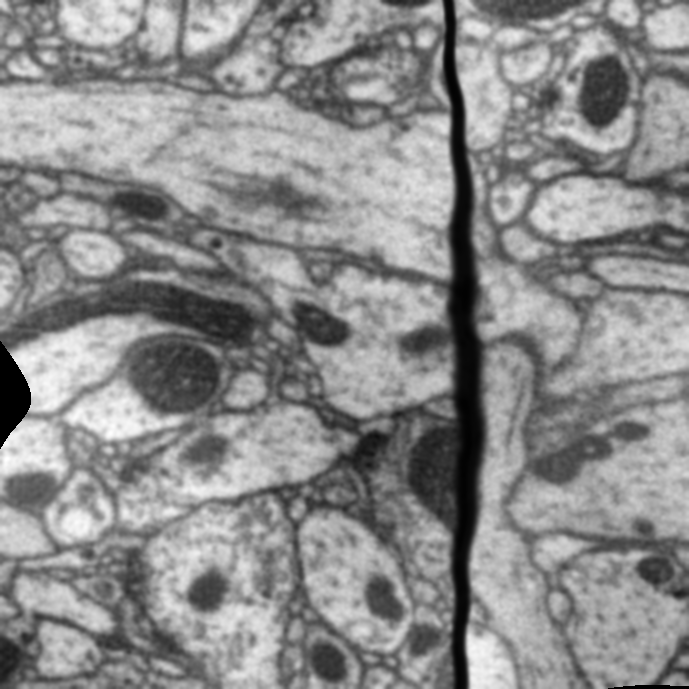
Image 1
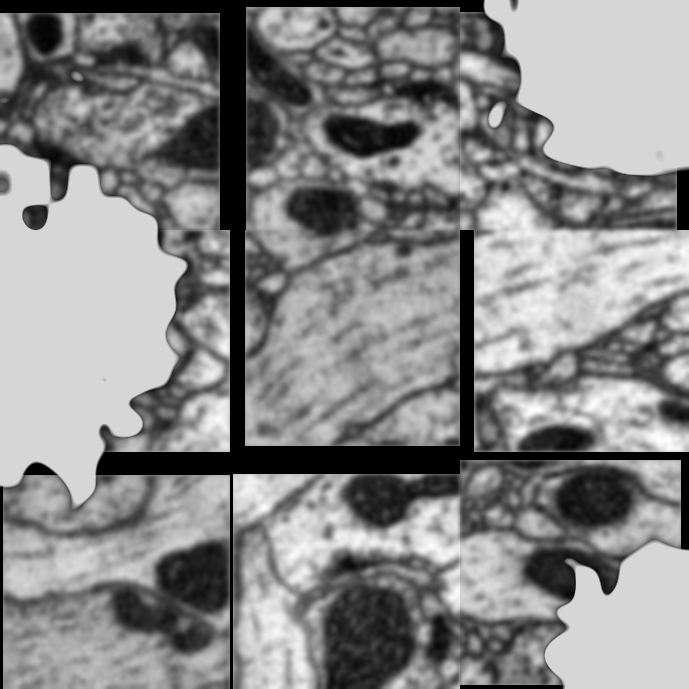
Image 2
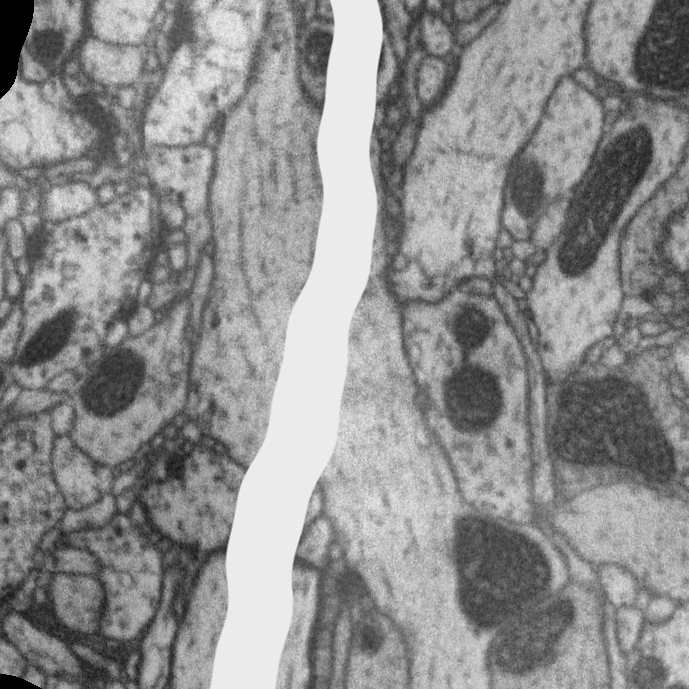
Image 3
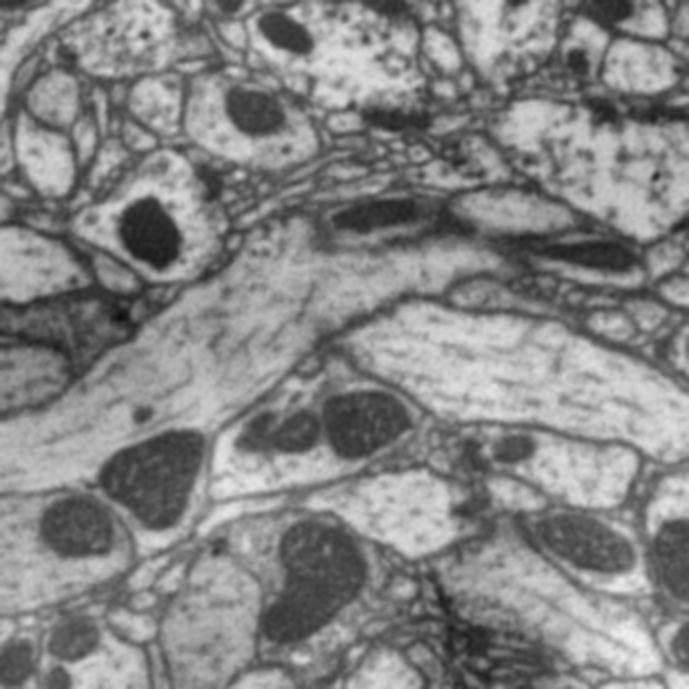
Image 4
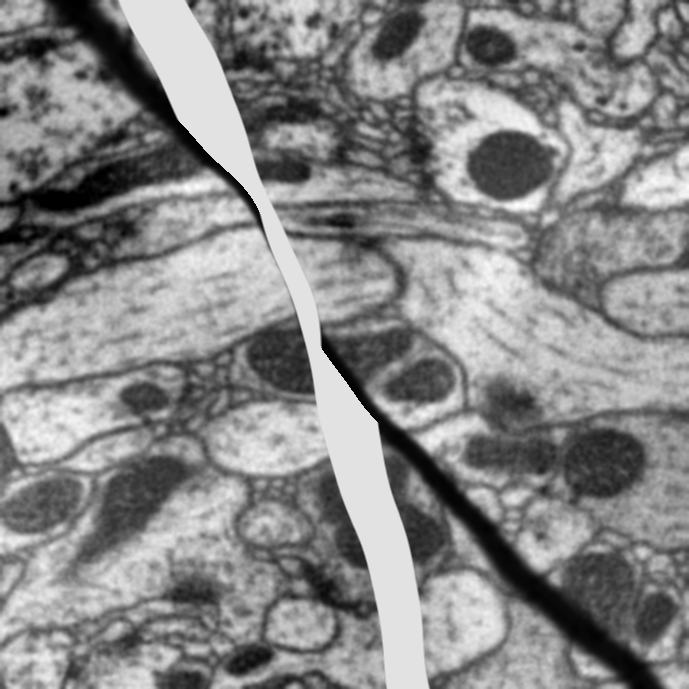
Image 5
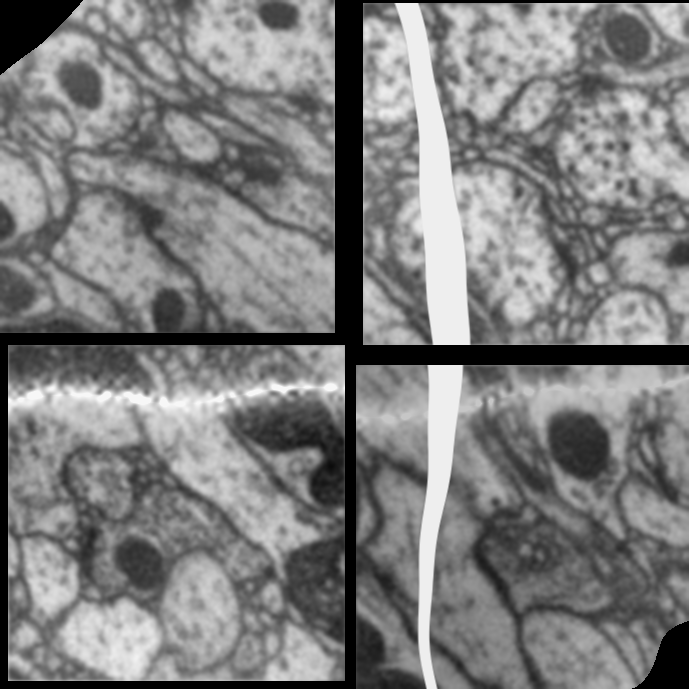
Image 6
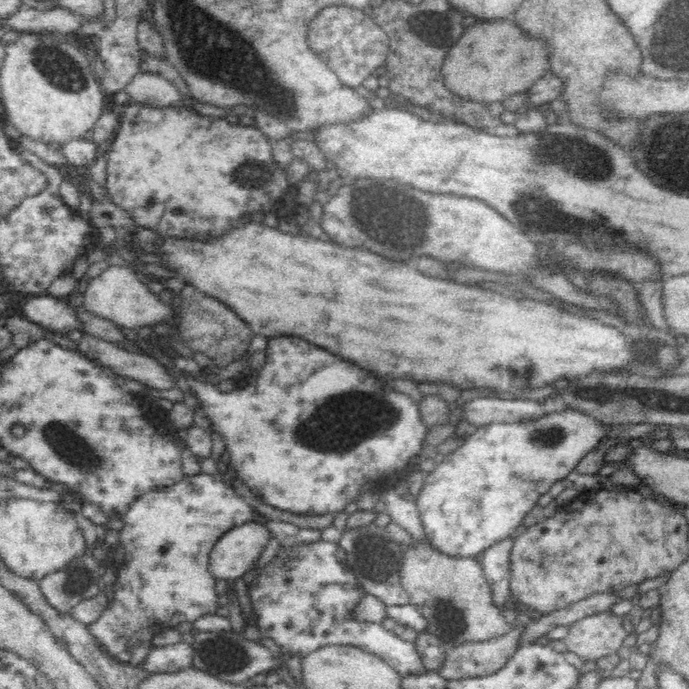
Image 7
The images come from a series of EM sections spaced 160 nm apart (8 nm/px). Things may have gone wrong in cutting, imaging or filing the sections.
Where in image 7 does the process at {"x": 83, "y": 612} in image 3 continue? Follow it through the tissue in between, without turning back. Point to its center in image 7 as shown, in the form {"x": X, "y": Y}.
{"x": 589, "y": 638}

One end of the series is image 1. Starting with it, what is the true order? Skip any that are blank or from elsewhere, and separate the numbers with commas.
1, 2, 3, 4, 5, 6, 7

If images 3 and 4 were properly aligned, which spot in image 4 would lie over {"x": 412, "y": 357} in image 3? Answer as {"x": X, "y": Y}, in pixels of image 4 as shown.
{"x": 349, "y": 350}

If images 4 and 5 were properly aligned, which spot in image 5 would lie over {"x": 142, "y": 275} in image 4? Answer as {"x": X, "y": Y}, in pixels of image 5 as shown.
{"x": 515, "y": 206}

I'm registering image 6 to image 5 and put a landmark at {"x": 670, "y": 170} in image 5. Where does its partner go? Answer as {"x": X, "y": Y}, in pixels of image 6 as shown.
{"x": 673, "y": 560}

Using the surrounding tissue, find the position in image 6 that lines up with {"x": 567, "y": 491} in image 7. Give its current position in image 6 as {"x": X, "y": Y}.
{"x": 637, "y": 442}

